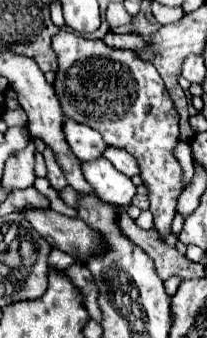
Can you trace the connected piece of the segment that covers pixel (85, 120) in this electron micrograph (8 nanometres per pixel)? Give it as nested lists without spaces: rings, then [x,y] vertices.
[[[60,31],[58,35],[54,35],[52,45],[58,55],[54,91],[58,95],[64,117],[96,129],[108,145],[120,147],[136,157],[140,167],[140,177],[144,181],[144,187],[148,189],[150,211],[154,213],[154,229],[160,233],[160,237],[166,237],[170,233],[170,225],[176,215],[174,211],[176,201],[184,191],[184,169],[174,155],[180,143],[178,111],[170,99],[170,93],[162,83],[162,77],[158,75],[152,63],[140,59],[134,51],[108,47],[102,39],[86,39],[70,31]]]

